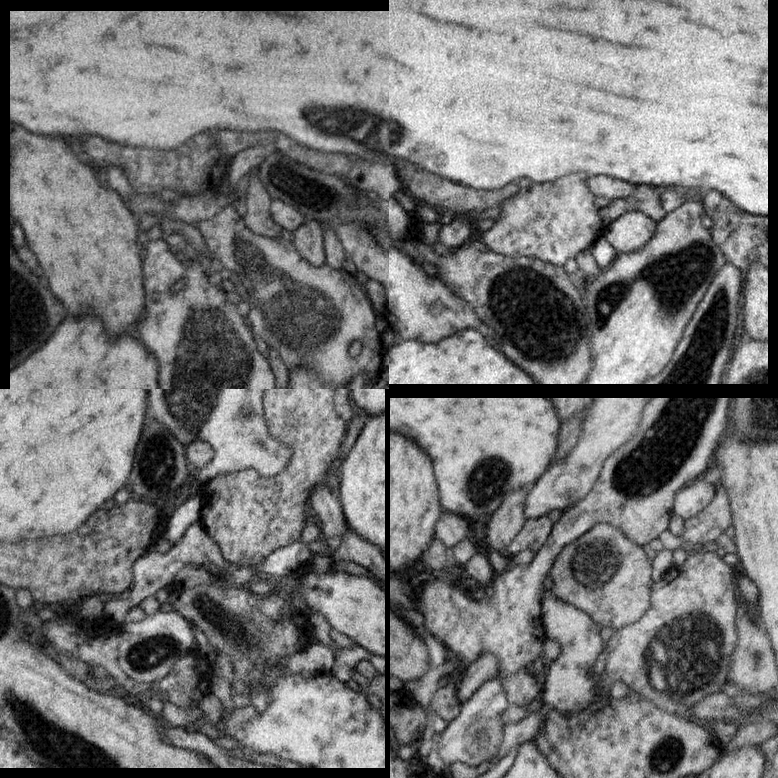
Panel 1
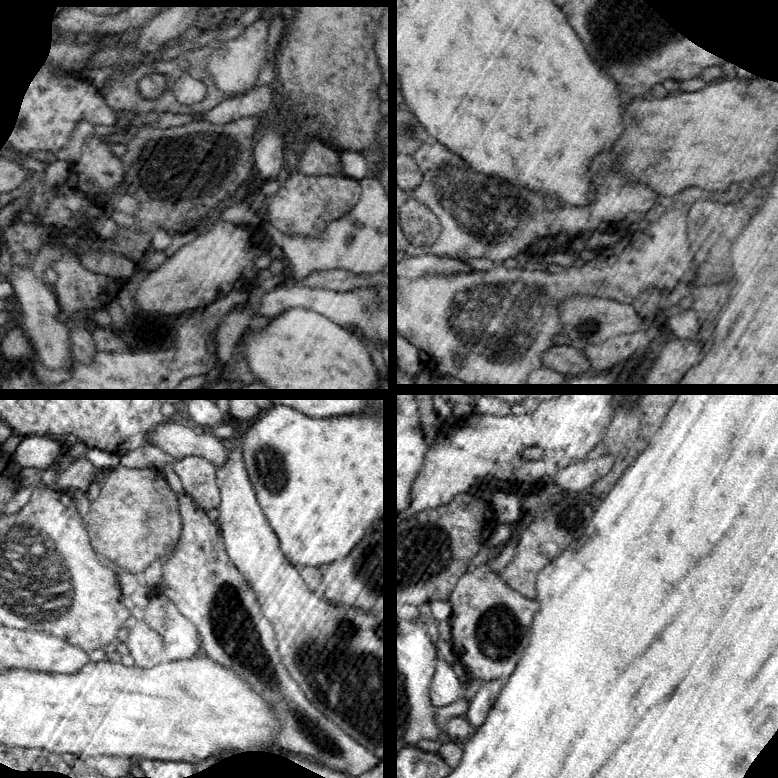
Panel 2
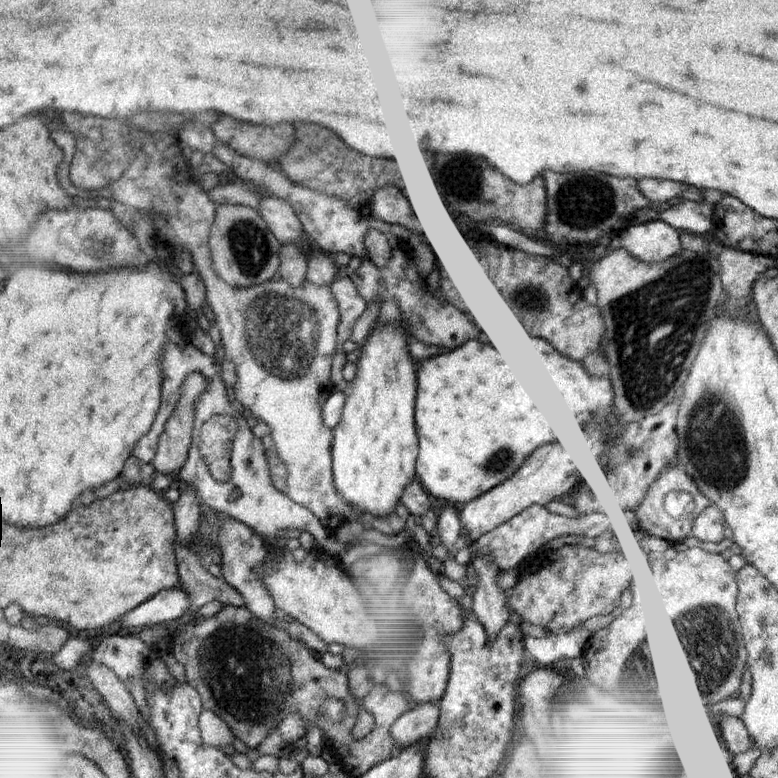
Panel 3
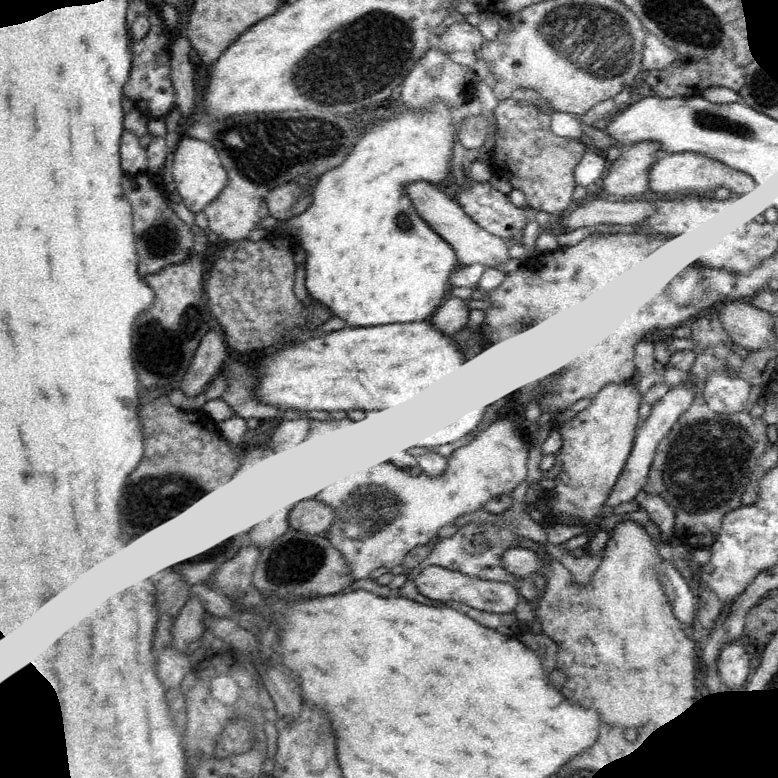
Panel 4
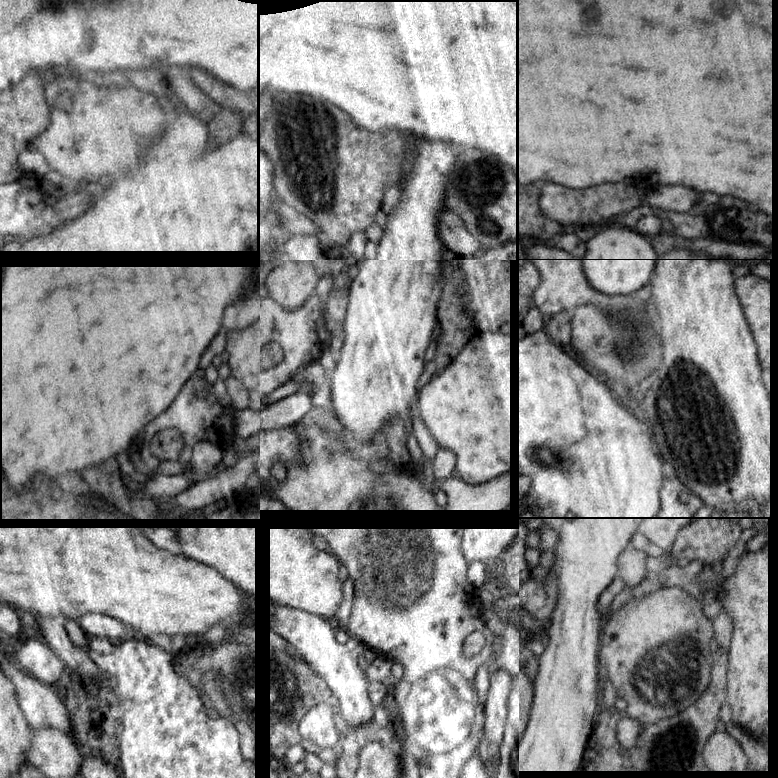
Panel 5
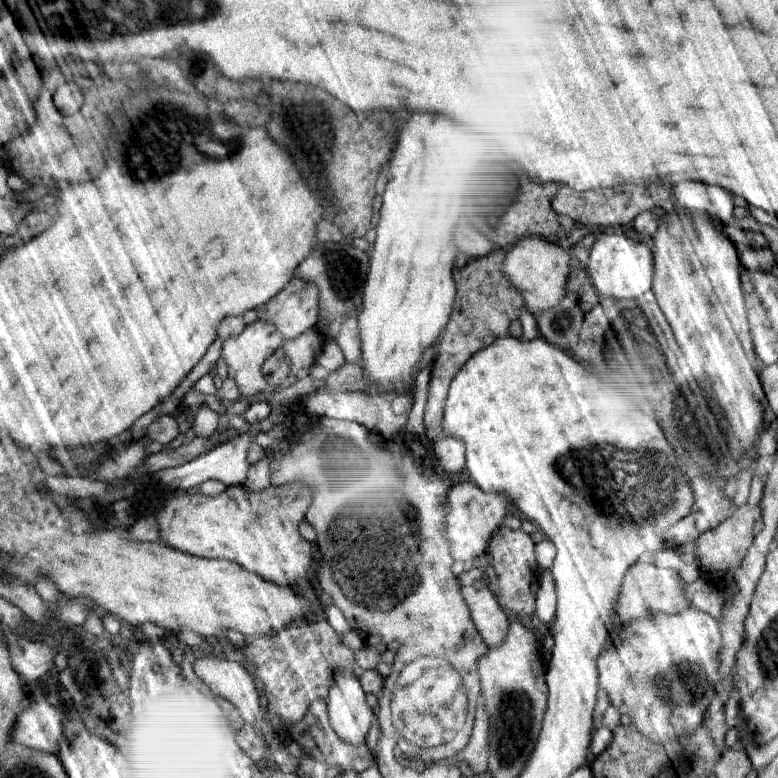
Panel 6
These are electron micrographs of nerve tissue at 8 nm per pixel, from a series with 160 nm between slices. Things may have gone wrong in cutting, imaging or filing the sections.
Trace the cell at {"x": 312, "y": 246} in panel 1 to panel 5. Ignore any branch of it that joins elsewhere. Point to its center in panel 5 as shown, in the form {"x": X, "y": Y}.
{"x": 294, "y": 281}

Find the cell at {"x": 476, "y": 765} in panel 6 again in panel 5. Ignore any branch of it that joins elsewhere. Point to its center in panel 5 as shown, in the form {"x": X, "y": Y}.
{"x": 495, "y": 715}

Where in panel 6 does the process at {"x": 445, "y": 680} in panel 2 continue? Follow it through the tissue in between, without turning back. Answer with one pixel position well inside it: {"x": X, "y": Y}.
{"x": 622, "y": 270}

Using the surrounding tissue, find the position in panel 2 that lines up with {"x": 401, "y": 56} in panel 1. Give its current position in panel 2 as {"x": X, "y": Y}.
{"x": 693, "y": 537}

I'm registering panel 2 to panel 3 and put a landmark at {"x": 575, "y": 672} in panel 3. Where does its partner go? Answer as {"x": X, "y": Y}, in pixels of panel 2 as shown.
{"x": 52, "y": 480}

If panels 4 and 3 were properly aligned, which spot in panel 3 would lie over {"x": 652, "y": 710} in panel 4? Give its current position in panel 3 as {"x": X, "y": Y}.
{"x": 24, "y": 570}

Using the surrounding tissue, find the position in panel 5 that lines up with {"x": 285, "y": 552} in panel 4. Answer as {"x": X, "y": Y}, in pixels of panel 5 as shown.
{"x": 273, "y": 245}

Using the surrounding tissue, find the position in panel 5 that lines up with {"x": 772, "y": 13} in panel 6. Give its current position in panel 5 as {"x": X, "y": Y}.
{"x": 765, "y": 12}

